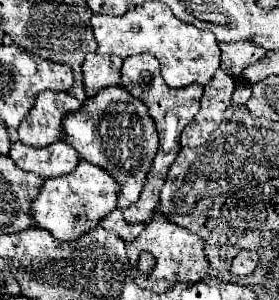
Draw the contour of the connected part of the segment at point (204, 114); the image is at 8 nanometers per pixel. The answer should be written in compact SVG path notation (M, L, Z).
M217 69L213 79L205 85L205 93L201 97L201 111L180 135L181 147L193 147L195 141L201 141L201 129L217 129L225 109L231 105L233 91L233 77L229 77L223 69Z

